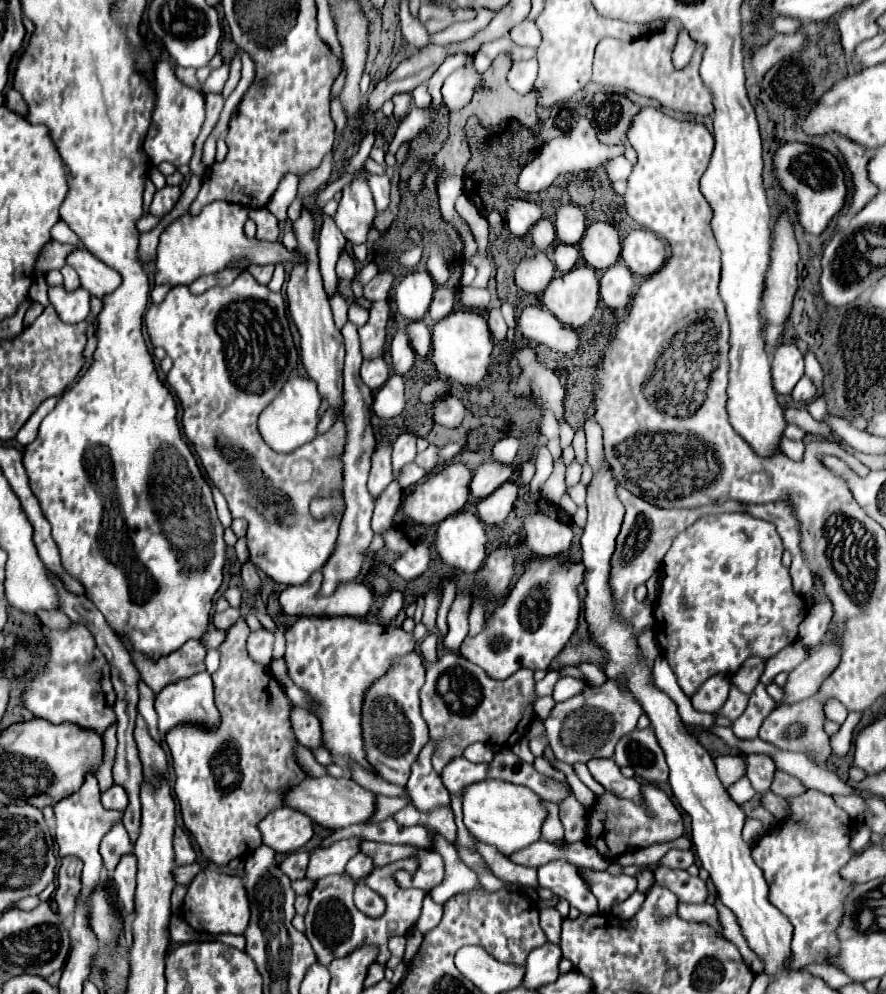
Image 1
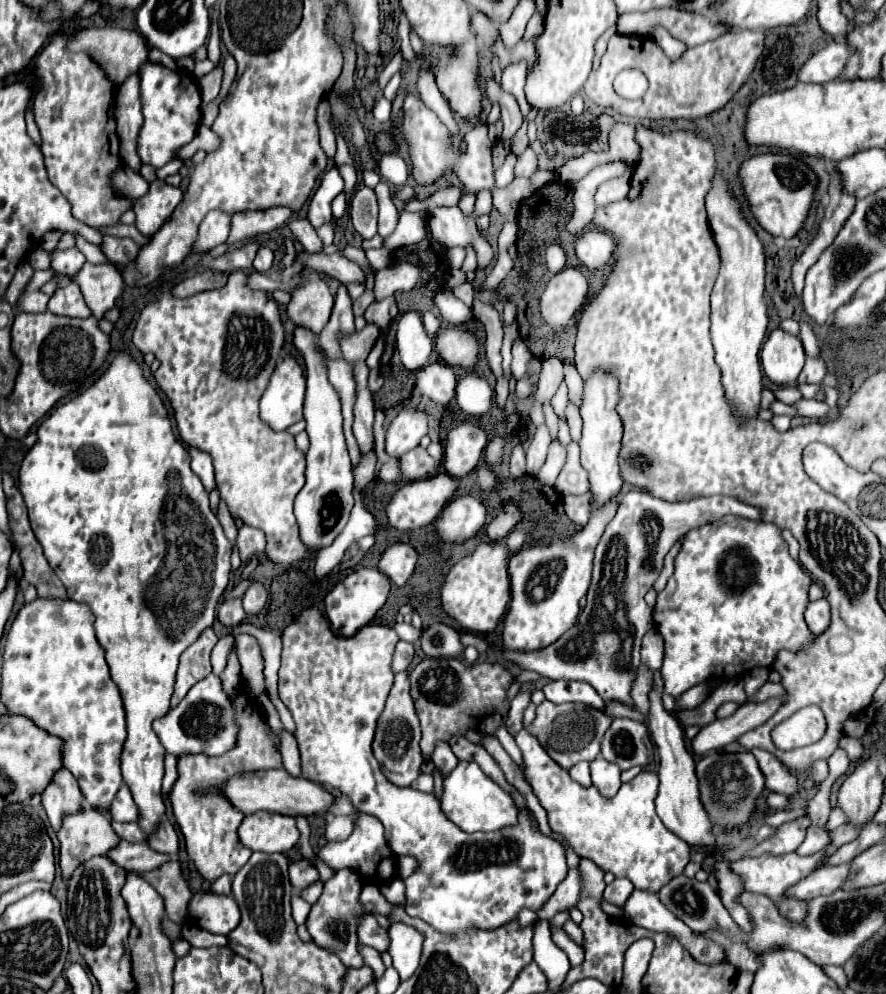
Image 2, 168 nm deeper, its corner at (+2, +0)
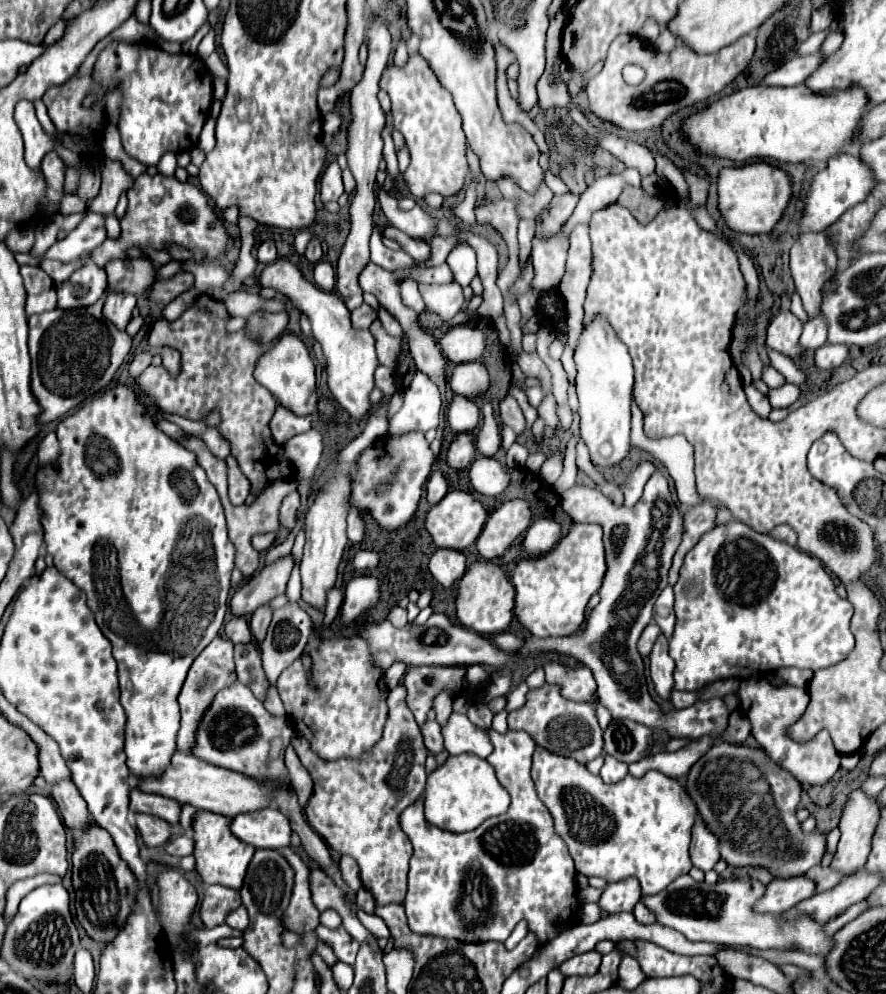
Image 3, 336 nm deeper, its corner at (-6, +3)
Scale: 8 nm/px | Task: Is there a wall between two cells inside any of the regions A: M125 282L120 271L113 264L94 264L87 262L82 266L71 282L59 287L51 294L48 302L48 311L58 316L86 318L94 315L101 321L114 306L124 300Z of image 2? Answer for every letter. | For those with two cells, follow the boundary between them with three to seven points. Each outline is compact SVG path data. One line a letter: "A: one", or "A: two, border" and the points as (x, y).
A: two, border (72, 279), (77, 283), (85, 304), (93, 314)

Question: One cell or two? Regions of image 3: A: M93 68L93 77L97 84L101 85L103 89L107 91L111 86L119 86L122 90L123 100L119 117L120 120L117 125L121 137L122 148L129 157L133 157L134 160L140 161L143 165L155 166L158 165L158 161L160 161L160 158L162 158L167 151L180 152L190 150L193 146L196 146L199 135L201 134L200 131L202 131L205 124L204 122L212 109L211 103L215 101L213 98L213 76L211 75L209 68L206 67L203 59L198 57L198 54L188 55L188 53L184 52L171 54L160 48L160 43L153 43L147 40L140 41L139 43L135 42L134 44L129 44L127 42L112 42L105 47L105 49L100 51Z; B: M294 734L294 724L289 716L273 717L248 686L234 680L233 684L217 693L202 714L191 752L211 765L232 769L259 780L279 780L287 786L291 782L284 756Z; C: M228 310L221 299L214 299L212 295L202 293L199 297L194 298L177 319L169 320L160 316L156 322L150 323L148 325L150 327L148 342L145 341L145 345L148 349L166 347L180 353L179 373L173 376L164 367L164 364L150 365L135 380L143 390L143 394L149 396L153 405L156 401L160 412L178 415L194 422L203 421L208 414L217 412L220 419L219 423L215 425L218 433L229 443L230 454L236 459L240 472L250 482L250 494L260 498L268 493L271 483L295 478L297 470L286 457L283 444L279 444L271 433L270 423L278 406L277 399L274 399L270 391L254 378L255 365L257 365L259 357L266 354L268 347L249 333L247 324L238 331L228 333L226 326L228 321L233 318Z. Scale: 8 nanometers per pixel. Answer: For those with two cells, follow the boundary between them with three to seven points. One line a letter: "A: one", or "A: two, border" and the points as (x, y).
A: one
B: one
C: one

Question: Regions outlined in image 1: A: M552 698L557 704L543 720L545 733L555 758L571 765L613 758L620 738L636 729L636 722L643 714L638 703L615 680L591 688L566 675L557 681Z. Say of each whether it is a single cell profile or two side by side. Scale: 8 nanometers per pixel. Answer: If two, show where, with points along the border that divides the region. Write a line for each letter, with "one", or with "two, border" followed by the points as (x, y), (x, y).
A: two, border (585, 687), (578, 693), (557, 702)

